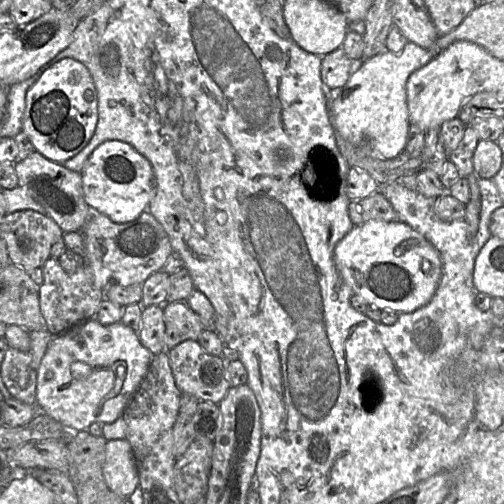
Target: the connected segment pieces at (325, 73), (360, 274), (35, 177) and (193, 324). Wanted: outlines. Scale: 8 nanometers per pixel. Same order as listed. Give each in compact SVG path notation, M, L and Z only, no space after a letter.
M340 47L321 56L321 79L330 89L342 88L353 71L353 61Z
M371 220L353 226L336 244L335 266L353 293L379 310L413 312L433 297L442 274L442 260L434 246L402 221Z
M34 150L28 157L14 163L18 185L26 188L28 193L40 203L49 216L64 233L80 232L91 215L82 189L79 172L71 171Z
M184 301L163 304L165 351L186 340L197 341L205 329L199 316Z

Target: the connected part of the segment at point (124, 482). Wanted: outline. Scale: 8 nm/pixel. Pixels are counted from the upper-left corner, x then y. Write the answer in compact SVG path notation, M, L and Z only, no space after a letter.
M108 440L103 476L108 487L122 497L129 497L139 485L135 458L128 440Z

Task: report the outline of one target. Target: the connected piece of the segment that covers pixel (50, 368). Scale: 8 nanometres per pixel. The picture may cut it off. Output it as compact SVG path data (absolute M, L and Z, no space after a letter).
M95 318L86 320L64 333L54 335L42 357L38 372L35 404L59 421L66 430L88 430L94 422L112 423L123 416L141 382L143 381L153 354L141 343L138 332L121 322L102 325Z

